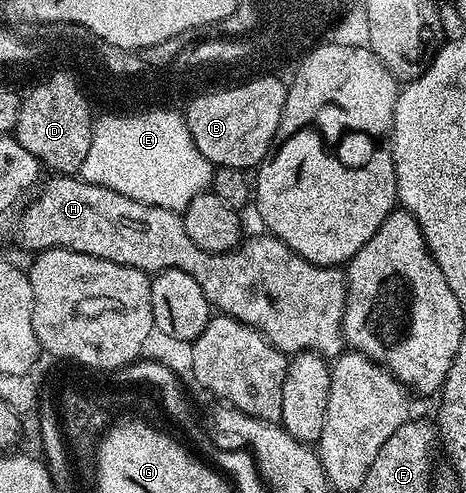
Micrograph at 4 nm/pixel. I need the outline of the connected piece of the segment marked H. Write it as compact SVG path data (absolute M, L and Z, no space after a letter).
M52 177L46 183L39 188L40 196L29 205L28 212L20 219L20 243L31 253L42 252L47 247L65 247L145 273L182 269L182 273L190 273L190 277L194 277L194 281L202 285L202 293L206 293L209 304L219 314L229 315L231 319L254 328L289 357L299 355L301 351L336 357L345 350L340 322L346 305L348 285L345 272L339 266L314 265L294 253L271 233L256 235L253 239L245 238L239 247L234 247L231 251L198 249L198 245L190 241L184 220L177 212L162 209L158 205L139 203L114 189L87 183L79 177Z

